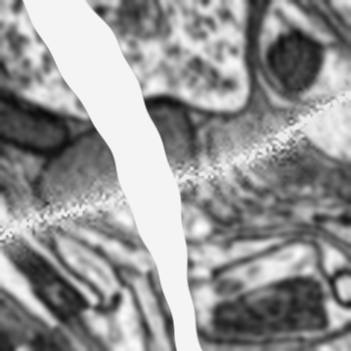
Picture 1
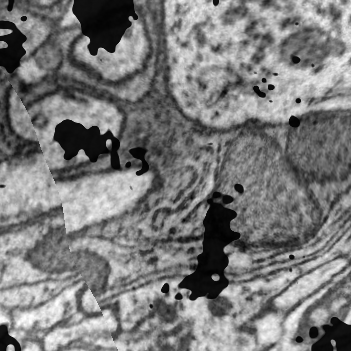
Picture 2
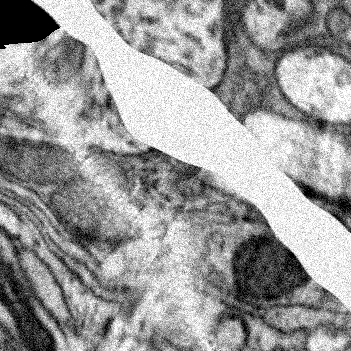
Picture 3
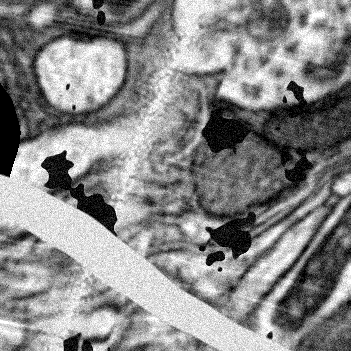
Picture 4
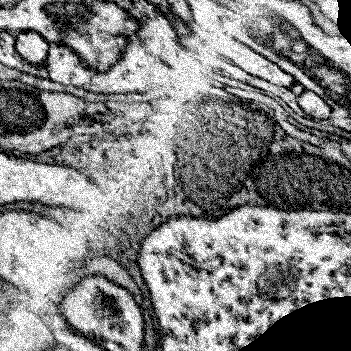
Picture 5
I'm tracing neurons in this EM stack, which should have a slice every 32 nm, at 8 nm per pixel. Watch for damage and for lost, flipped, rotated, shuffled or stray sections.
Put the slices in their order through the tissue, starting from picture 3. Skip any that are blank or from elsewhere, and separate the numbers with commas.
3, 2, 5, 4, 1

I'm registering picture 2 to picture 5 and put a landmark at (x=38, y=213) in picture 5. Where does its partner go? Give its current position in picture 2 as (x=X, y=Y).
(x=78, y=168)

